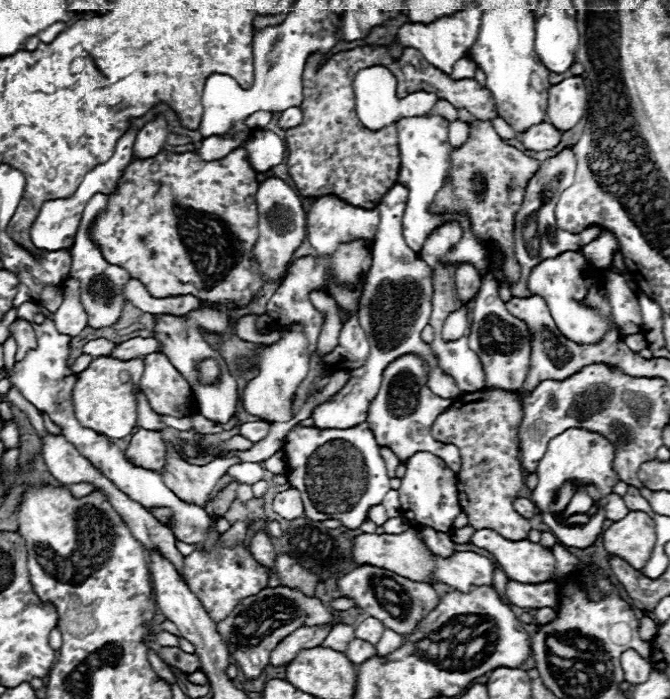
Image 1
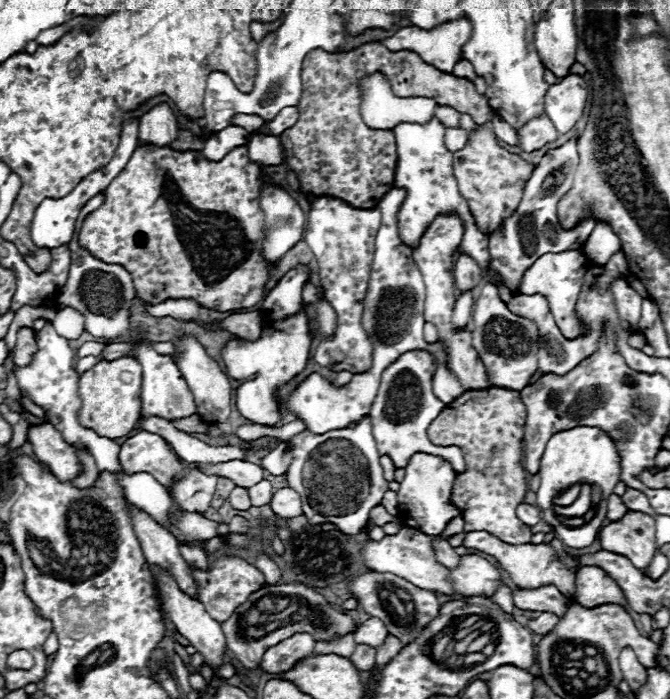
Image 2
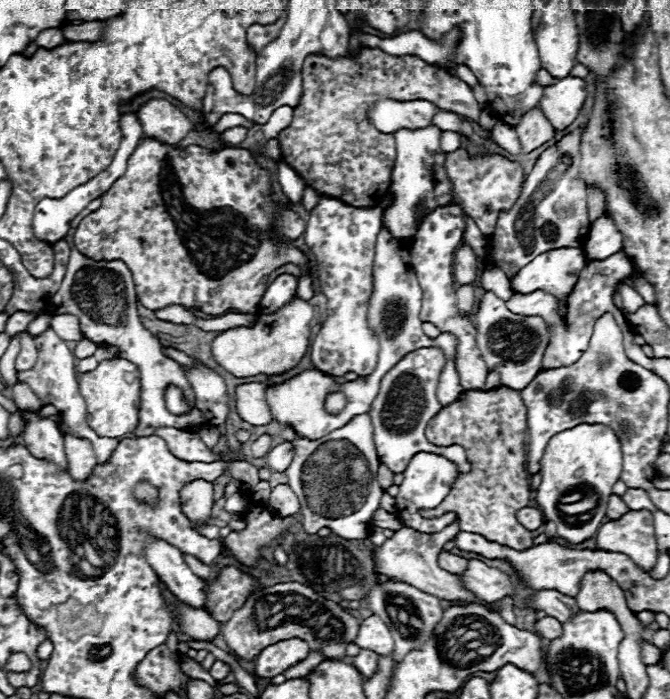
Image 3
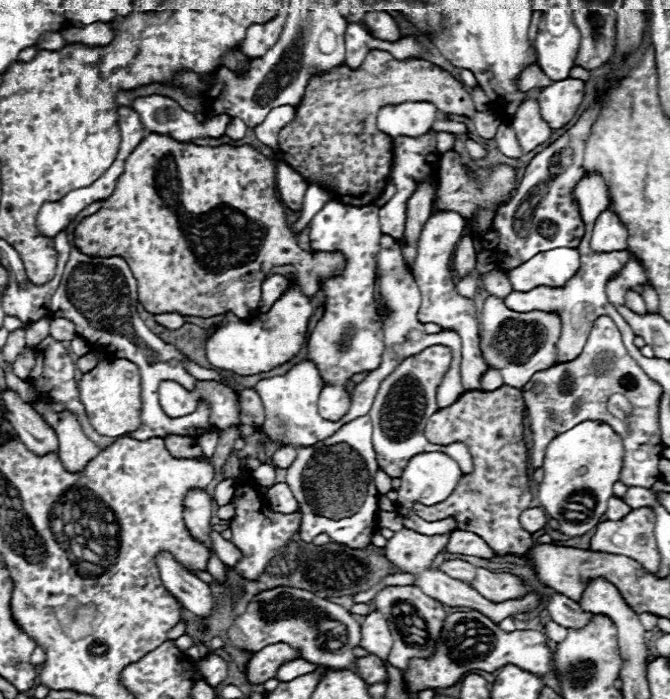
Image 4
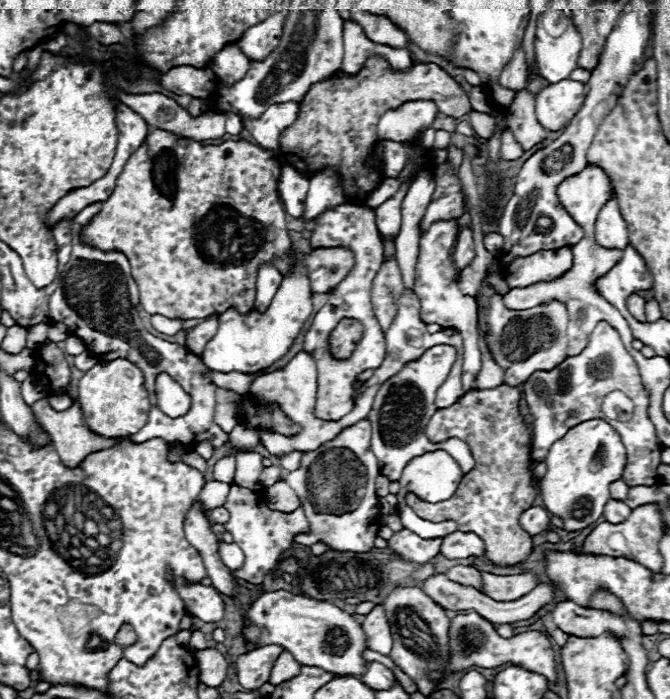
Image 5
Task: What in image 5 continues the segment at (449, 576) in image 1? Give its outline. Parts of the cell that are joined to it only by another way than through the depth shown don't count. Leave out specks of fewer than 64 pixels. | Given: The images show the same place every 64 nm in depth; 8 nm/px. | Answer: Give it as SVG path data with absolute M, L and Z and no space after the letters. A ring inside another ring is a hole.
M482 572L482 578L484 578L484 594L498 602L518 600L520 596L536 588L540 582L534 572L514 574L514 576L494 576L494 574Z

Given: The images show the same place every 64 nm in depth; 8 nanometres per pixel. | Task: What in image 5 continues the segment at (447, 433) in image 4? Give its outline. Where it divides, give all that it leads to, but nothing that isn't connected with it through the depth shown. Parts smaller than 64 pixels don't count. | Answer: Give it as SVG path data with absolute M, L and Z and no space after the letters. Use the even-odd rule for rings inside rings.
M500 384L498 388L490 388L490 390L470 390L462 396L462 400L458 400L450 408L440 408L430 418L426 426L426 436L434 442L440 442L446 438L464 440L470 446L476 466L468 474L464 474L458 490L454 492L450 500L444 500L438 504L426 504L414 494L406 494L406 504L424 520L430 520L430 522L432 518L436 518L436 522L454 520L460 532L474 532L484 542L484 548L486 548L484 558L492 566L512 566L512 564L524 562L532 554L534 546L532 546L532 536L526 530L522 530L518 520L526 508L532 508L538 490L534 484L534 474L532 474L534 464L530 456L532 428L526 424L526 420L520 414L520 390L508 384Z

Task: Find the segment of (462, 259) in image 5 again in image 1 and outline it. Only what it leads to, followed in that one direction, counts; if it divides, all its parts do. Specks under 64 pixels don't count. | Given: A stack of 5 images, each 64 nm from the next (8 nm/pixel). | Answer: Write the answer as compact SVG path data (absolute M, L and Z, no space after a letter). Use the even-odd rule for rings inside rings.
M458 264L454 272L454 290L460 304L474 298L476 292L480 290L480 284L482 284L482 274L478 272L478 268L474 268L472 264Z

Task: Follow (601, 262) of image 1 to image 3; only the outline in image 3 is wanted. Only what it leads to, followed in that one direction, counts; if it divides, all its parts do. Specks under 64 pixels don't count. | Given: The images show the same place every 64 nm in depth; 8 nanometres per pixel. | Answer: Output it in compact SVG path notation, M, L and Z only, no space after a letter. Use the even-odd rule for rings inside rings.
M604 214L592 224L588 238L584 242L584 252L588 258L604 260L614 252L620 252L622 244L624 244L624 236L616 228L614 220L610 220L610 216Z

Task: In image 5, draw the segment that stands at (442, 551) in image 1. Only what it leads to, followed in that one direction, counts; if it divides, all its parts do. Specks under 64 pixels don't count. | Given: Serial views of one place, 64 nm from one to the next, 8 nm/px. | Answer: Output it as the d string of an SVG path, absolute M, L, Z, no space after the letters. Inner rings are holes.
M454 566L448 570L448 576L450 576L450 580L454 580L458 584L466 584L466 586L472 586L478 590L484 588L482 574L472 566Z

